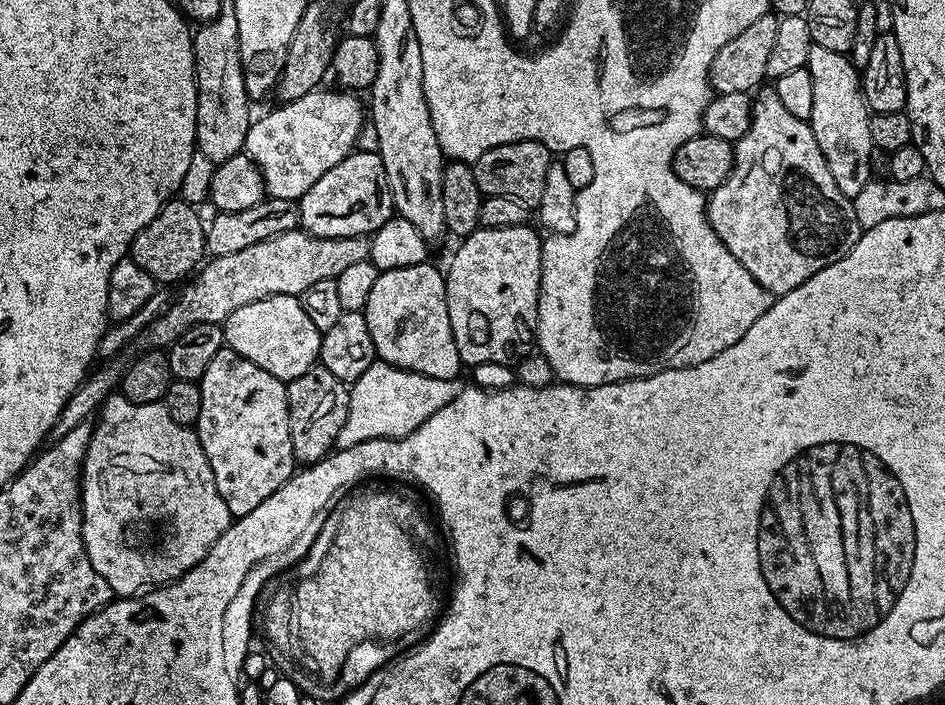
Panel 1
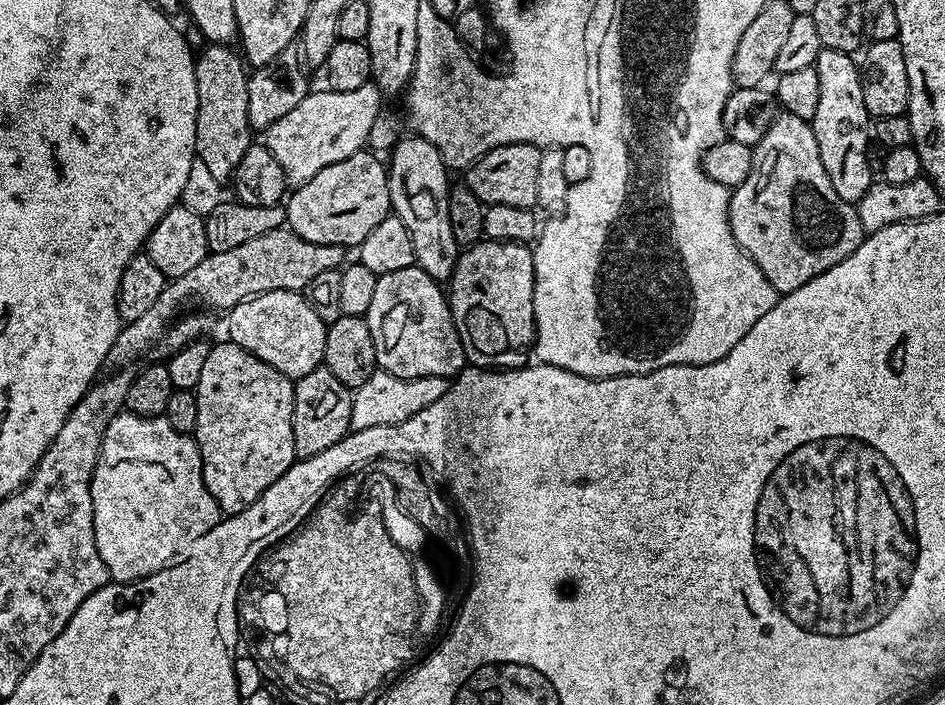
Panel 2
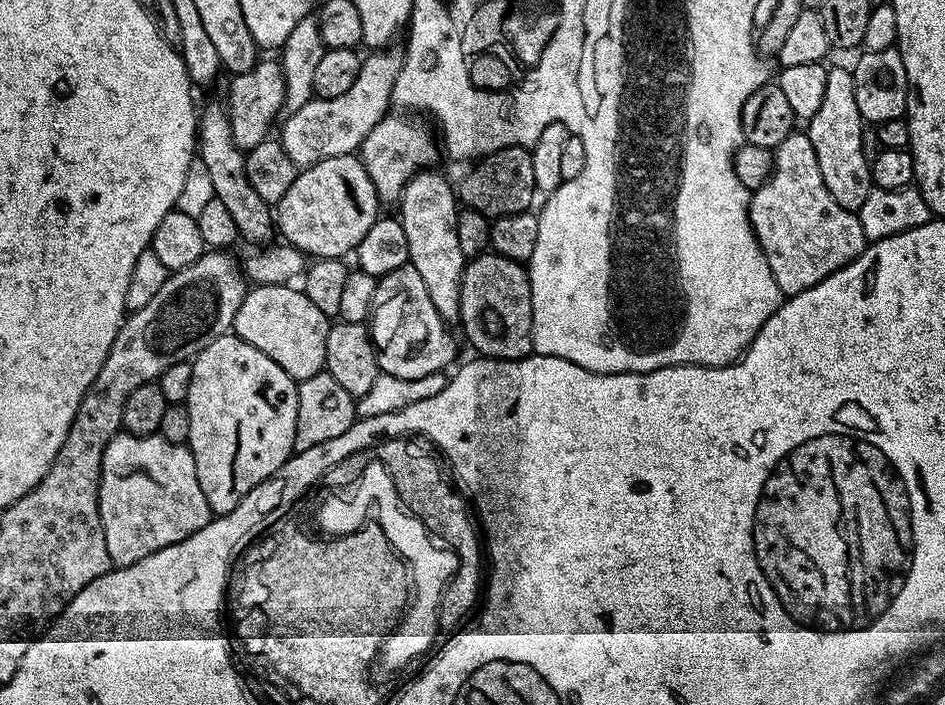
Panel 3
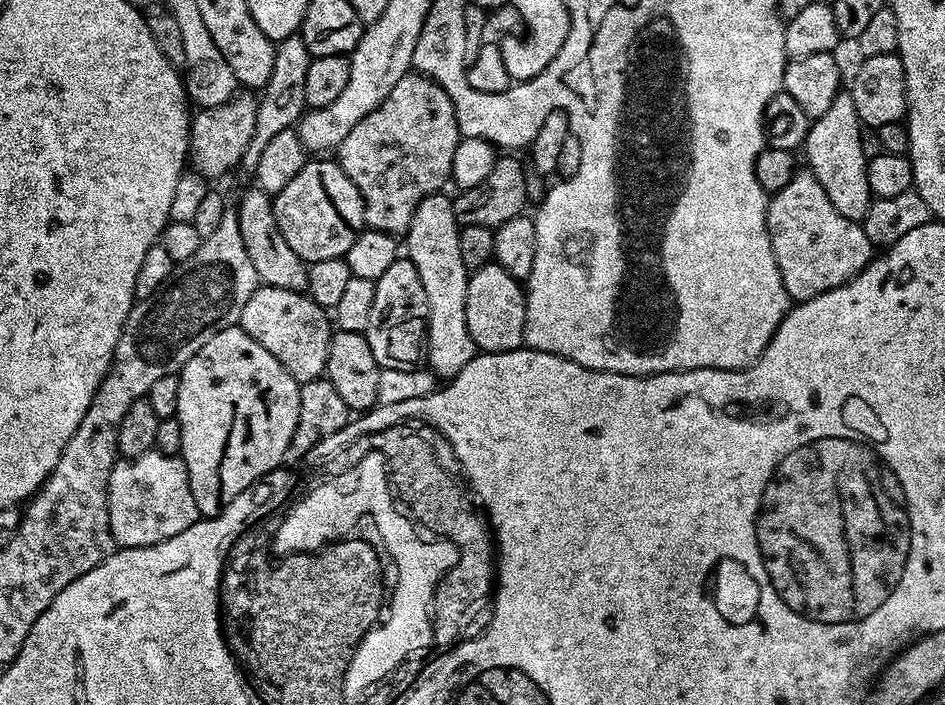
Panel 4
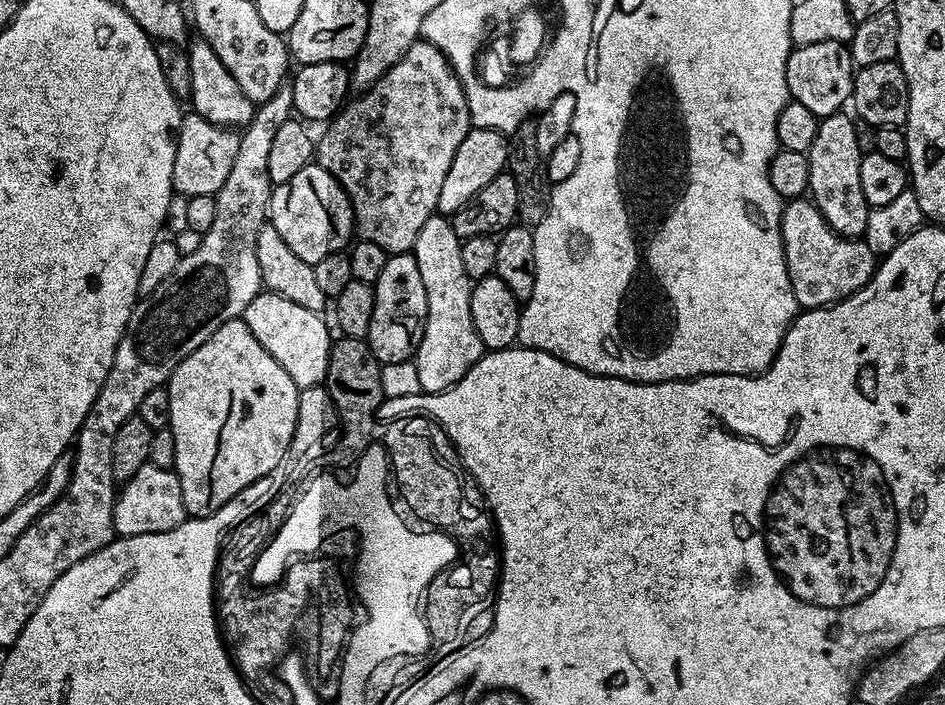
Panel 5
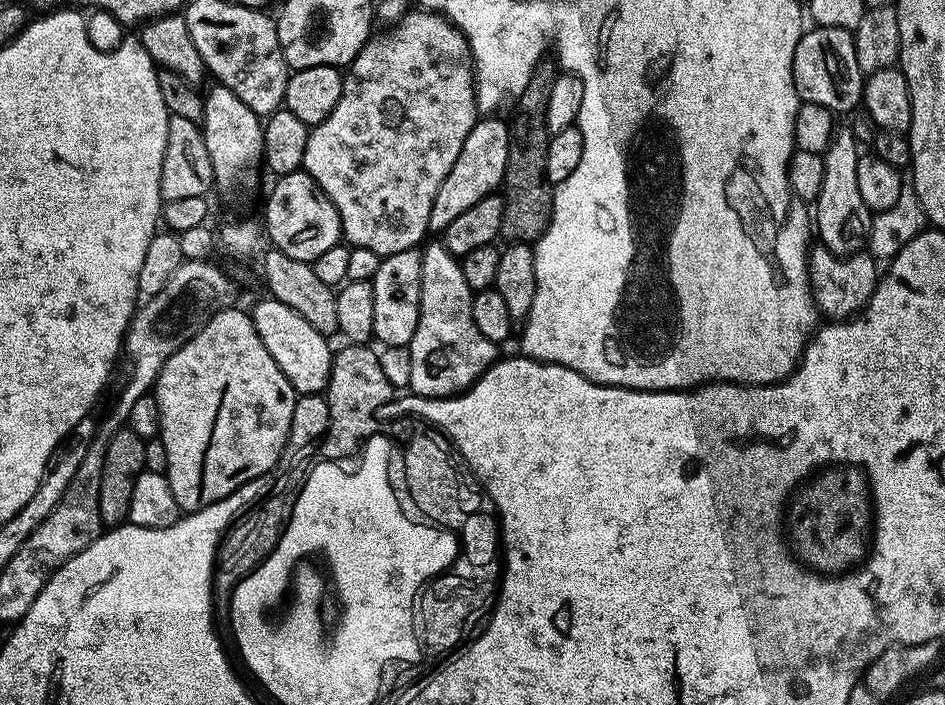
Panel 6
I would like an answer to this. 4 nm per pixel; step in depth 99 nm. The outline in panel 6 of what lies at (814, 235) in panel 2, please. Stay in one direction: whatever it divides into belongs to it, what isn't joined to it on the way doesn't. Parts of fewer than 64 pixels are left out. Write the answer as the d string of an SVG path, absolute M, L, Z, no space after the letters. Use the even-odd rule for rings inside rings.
M816 246L808 254L808 282L812 285L812 297L816 303L819 315L832 322L850 320L857 312L863 312L864 307L876 292L876 285L881 279L881 269L875 256L867 251L854 256L835 256L832 251L823 246Z

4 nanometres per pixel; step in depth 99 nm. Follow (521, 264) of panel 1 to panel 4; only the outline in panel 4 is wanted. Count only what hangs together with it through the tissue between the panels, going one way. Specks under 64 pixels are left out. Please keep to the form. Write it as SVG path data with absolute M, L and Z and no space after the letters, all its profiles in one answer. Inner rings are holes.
M493 262L475 269L469 275L466 286L466 326L477 349L481 353L513 352L515 348L525 347L527 305L526 292L521 281L506 274L500 264Z

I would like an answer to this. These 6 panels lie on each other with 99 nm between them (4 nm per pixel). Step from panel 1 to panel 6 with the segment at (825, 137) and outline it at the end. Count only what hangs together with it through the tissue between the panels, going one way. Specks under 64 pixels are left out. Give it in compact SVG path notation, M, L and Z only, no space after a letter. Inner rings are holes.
M840 130L833 135L830 145L822 155L824 173L822 190L814 201L814 232L815 235L816 232L820 235L819 243L830 249L835 256L854 256L868 247L874 215L858 190L858 162L862 152L861 149L856 149L855 138Z

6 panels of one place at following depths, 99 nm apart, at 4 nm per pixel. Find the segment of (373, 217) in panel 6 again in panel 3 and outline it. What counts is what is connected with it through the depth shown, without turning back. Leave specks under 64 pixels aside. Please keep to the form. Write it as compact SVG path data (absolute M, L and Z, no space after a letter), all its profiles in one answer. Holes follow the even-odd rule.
M395 114L383 116L370 130L370 134L366 134L358 149L362 166L366 166L366 174L370 176L370 182L374 182L374 190L378 194L381 205L384 206L395 205L403 194L404 187L410 182L410 178L431 169L435 165L432 163L442 156L437 137L427 119L424 121L424 118L416 114L396 115L400 116Z

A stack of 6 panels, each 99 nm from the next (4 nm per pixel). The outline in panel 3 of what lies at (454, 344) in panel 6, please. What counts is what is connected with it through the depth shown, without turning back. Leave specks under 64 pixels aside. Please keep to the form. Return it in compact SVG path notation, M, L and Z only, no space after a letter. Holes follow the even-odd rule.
M425 170L410 178L398 201L398 219L406 230L410 263L414 270L418 270L418 275L430 294L430 302L434 302L434 310L438 310L445 325L452 326L460 319L460 283L466 258L458 247L457 193L453 185L452 188L448 185L447 178L436 171Z

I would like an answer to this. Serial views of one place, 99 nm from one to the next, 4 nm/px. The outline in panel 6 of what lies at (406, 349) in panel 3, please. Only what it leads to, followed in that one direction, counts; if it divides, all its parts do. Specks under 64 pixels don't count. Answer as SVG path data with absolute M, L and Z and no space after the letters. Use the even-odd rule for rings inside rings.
M419 247L411 248L410 250L402 250L398 254L390 254L381 259L378 270L372 279L372 289L374 290L374 330L373 337L378 341L381 340L381 345L384 348L407 348L408 343L414 338L414 330L418 330L418 314L420 313L420 271L422 270L422 258L420 257L421 249Z

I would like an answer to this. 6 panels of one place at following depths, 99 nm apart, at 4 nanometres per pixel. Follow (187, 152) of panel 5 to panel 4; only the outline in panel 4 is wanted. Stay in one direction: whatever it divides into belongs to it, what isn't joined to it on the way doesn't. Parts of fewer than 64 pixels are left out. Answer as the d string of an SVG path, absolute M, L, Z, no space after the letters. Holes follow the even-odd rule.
M240 90L222 106L199 109L191 117L188 133L190 168L200 176L224 176L235 164L239 165L254 136L257 97L251 91Z

